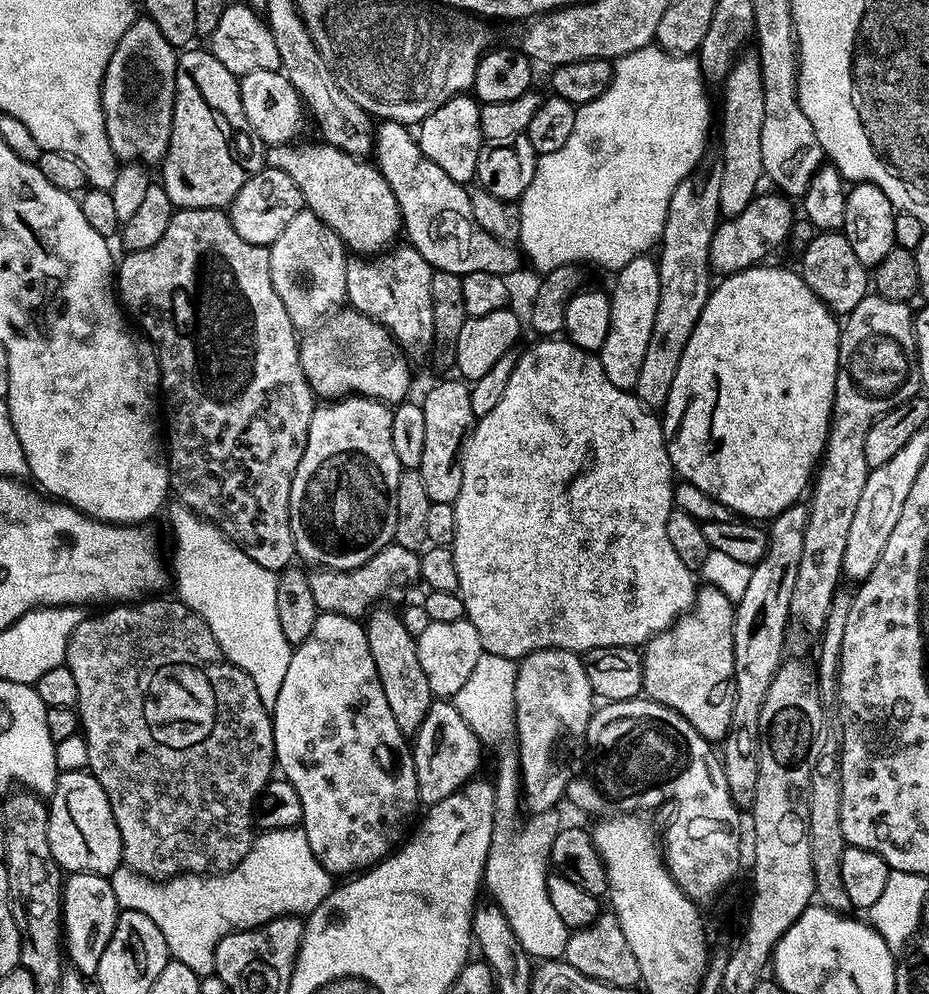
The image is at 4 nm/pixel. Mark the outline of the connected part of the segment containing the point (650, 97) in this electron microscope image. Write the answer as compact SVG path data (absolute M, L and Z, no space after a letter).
M655 43L619 57L613 63L612 81L606 94L602 94L602 98L594 98L594 102L586 102L577 107L574 130L562 146L562 150L554 150L554 154L545 156L537 155L534 178L530 181L530 186L526 186L526 190L518 201L522 214L522 230L518 248L526 257L527 263L529 260L537 268L537 273L543 274L567 264L579 265L580 260L593 260L594 263L601 264L604 268L618 270L622 266L626 266L626 262L651 253L659 245L660 235L664 233L666 226L666 214L670 210L670 198L674 194L678 182L682 182L682 178L689 176L706 155L704 147L708 144L708 131L711 128L713 131L714 128L714 112L712 116L708 91L710 91L709 85L700 69L699 59L695 55L665 52Z

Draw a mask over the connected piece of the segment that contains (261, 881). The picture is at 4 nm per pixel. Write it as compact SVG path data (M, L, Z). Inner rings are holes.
M303 827L290 829L270 829L261 831L255 837L242 862L228 872L215 874L181 874L169 880L151 880L138 874L133 868L122 866L114 870L110 877L114 898L123 910L138 910L146 914L162 930L166 938L168 955L173 960L190 966L201 978L213 975L216 971L216 943L226 938L231 932L245 932L247 928L260 928L280 916L307 917L320 905L334 887L334 877L314 858L310 850L310 841L306 839Z

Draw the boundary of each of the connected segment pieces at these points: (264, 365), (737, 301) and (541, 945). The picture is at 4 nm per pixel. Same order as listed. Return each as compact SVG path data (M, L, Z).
M182 208L173 211L170 226L166 226L166 234L161 240L146 250L128 252L125 257L121 264L119 261L114 284L118 289L119 303L139 325L143 335L152 341L156 359L160 362L162 412L166 417L168 483L171 491L180 499L177 501L183 507L215 524L236 547L254 558L258 566L266 566L271 572L279 573L289 567L296 556L294 534L290 530L290 486L294 482L294 470L298 470L298 462L302 462L302 454L306 450L310 418L314 411L314 395L299 365L298 329L290 322L290 314L286 314L286 306L282 306L282 298L278 298L278 290L274 290L274 282L270 278L268 248L263 244L246 242L246 238L238 238L238 230L234 230L227 211L219 208Z
M761 262L753 267L744 268L741 272L733 272L725 275L721 284L717 283L712 291L708 294L708 301L702 310L702 314L698 318L698 322L694 326L694 334L690 334L690 342L686 342L686 350L682 350L682 362L678 362L678 374L674 374L674 386L670 386L670 394L667 402L664 403L662 409L662 423L664 426L664 438L668 441L668 457L672 463L675 475L681 481L694 485L698 490L702 490L710 498L718 501L723 508L730 512L735 512L737 517L747 518L752 522L768 522L772 517L782 514L782 510L786 510L790 505L797 503L801 499L800 496L809 491L810 481L813 479L814 473L817 471L818 465L821 463L824 455L825 447L828 443L828 429L832 422L832 404L836 401L836 375L838 374L838 354L840 353L840 330L841 321L837 319L830 309L823 304L818 298L818 294L814 294L814 290L810 290L810 286L806 286L806 282L800 277L799 271L788 268L775 268L769 262Z
M512 770L512 772L500 772L494 776L494 783L496 786L496 809L494 810L494 830L492 831L492 841L490 842L490 854L486 858L486 866L484 867L484 883L483 887L486 892L489 892L491 901L500 907L502 914L506 914L506 922L510 922L510 930L514 930L514 938L518 938L518 942L522 942L522 950L526 950L528 955L535 958L537 961L543 962L546 960L558 960L563 957L566 950L566 942L570 935L570 929L567 924L562 922L561 916L554 910L553 903L550 902L550 897L547 894L547 880L550 875L550 861L552 858L552 843L556 837L557 832L562 827L562 821L556 817L555 811L551 812L537 812L529 815L529 820L524 821L520 817L520 808L522 812L522 789L520 787L520 773L519 771Z

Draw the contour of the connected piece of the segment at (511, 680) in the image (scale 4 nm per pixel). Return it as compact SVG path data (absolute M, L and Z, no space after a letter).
M481 652L470 678L462 685L462 690L454 698L462 722L474 730L474 734L485 745L500 744L503 740L511 741L516 734L516 703L514 686L518 678L517 661L502 658L502 654Z

